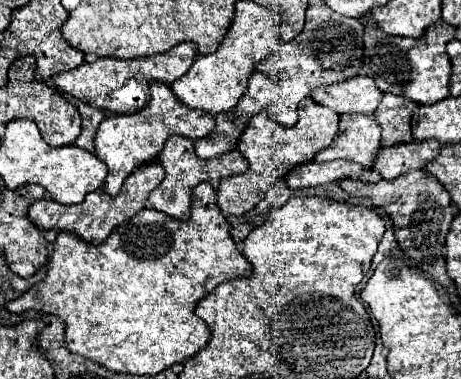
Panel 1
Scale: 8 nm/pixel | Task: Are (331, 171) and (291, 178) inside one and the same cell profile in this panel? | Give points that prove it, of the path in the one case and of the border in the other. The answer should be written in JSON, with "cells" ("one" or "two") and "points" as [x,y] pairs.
{"cells":"one","points":[[305,175]]}

